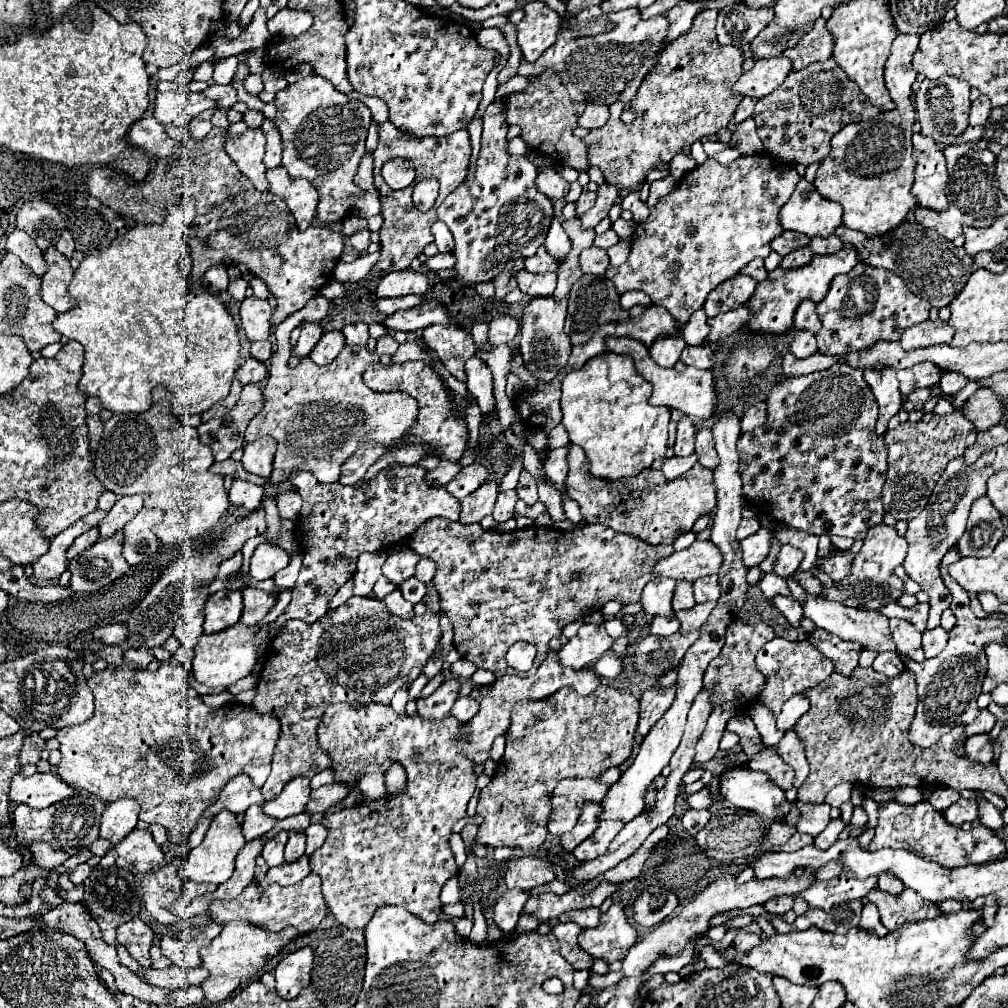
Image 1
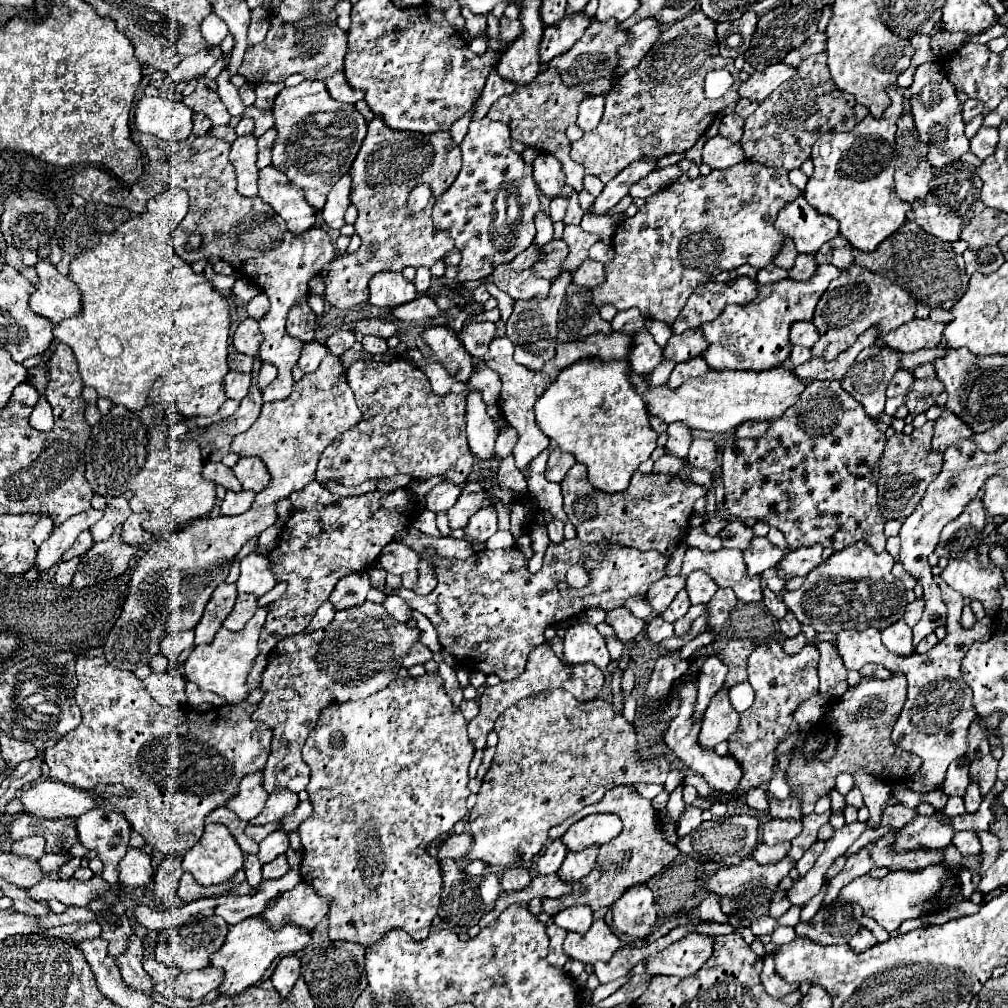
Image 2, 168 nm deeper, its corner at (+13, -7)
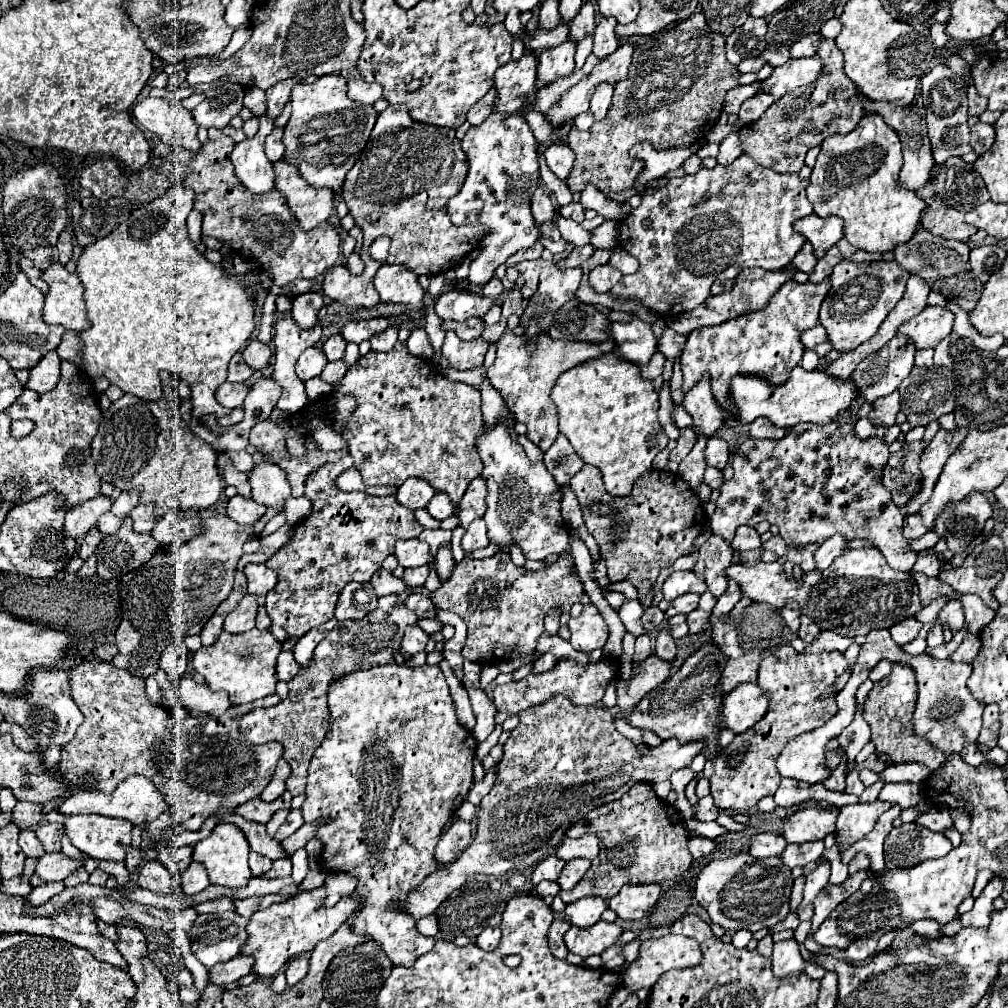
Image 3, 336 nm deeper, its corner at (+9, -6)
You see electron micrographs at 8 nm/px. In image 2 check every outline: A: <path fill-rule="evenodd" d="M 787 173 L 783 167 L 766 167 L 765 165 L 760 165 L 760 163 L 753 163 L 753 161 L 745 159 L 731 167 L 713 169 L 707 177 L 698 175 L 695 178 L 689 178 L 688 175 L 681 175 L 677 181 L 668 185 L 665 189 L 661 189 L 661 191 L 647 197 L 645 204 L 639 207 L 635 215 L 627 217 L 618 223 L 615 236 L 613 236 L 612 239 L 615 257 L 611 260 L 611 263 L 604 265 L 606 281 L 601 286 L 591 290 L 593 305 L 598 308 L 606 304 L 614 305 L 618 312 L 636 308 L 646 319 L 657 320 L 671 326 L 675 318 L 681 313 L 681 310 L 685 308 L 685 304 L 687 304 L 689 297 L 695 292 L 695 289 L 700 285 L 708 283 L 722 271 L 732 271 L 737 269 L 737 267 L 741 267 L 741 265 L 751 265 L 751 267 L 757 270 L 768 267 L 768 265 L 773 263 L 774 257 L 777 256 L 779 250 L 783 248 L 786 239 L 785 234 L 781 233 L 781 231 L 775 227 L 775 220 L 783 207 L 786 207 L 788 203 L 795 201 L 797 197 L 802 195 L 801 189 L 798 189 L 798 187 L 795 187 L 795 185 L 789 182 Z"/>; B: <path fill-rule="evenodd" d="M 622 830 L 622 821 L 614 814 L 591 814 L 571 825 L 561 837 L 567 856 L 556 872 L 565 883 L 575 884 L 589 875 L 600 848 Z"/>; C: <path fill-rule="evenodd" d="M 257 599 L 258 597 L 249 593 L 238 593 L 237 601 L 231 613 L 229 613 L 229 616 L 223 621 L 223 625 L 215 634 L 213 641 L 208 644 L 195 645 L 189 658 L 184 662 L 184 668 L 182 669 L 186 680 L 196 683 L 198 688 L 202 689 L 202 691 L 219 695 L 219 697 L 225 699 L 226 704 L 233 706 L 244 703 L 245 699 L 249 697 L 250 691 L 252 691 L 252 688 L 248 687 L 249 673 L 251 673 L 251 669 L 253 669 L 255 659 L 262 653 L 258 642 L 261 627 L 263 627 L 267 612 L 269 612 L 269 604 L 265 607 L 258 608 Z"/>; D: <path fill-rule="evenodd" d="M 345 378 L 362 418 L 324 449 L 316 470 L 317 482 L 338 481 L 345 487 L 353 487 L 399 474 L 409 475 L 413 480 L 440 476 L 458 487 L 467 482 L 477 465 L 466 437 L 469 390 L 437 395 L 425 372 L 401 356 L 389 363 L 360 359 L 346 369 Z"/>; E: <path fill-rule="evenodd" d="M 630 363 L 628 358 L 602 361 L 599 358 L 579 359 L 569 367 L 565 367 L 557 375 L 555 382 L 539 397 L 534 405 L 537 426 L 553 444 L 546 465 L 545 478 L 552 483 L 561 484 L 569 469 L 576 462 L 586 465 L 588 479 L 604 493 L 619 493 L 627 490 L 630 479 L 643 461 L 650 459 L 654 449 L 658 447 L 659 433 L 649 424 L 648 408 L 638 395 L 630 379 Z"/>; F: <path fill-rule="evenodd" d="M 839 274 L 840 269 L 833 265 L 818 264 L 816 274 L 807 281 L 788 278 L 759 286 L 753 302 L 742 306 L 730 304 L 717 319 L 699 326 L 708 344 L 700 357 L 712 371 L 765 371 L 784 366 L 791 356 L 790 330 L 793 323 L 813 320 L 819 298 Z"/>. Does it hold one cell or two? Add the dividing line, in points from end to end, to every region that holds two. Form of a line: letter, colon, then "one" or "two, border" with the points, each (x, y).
A: one
B: two, border (600, 847), (592, 845), (582, 850), (569, 850), (567, 852)
C: two, border (258, 608), (239, 630), (230, 630), (221, 626)
D: one
E: two, border (553, 445), (555, 444), (569, 452), (576, 461)
F: one

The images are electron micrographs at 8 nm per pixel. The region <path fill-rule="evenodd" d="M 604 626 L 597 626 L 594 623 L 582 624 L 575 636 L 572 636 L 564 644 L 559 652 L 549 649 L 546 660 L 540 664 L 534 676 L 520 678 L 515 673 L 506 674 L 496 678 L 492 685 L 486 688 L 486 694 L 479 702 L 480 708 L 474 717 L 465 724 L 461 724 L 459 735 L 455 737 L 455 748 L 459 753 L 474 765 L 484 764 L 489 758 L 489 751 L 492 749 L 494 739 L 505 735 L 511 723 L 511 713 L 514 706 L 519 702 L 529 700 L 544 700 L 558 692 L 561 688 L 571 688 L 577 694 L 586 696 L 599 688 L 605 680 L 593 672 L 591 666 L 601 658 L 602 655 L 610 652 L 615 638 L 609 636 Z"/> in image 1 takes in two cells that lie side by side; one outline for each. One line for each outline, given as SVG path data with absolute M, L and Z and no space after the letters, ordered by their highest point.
M583 623L577 634L557 652L560 665L581 670L591 667L602 655L610 652L616 639L610 637L604 628Z
M549 649L546 660L540 664L534 676L520 678L515 676L515 673L506 674L501 678L496 678L493 684L486 688L486 694L479 702L480 708L477 714L465 724L461 724L459 735L454 740L455 748L458 748L459 753L471 760L474 765L484 764L489 758L489 751L492 749L494 739L505 735L508 731L512 709L516 704L529 700L544 700L547 696L551 696L551 694L565 687L571 688L577 694L586 696L599 688L604 681L593 672L591 667L581 670L562 667L557 652Z

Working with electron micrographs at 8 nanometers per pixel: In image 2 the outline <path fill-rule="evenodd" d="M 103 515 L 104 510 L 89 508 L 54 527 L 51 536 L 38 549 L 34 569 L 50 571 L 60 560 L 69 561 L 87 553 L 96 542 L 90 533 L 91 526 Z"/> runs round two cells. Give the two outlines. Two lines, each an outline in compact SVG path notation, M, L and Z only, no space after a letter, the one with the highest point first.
M89 508L54 527L51 536L38 549L34 569L40 572L50 571L51 567L61 560L63 553L75 543L78 535L90 530L103 515L104 510Z
M90 530L83 531L78 535L75 543L63 553L61 561L69 561L73 559L73 557L83 556L89 549L91 549L91 546L93 546L95 542L93 536L91 536Z

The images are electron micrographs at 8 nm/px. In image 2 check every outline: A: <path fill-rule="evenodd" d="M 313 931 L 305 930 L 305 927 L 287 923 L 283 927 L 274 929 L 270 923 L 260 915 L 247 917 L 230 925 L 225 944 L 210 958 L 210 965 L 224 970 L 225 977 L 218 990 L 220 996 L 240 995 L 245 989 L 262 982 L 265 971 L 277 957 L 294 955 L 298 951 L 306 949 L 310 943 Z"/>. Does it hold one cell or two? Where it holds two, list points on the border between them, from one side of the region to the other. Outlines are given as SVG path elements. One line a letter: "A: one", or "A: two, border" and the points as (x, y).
A: one

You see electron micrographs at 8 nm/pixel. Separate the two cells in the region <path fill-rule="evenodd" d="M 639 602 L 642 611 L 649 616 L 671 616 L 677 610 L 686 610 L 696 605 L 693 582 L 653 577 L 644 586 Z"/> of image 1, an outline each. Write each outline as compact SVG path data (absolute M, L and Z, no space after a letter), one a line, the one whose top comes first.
M653 577L644 589L639 600L642 611L649 616L671 616L673 608L671 605L672 595L675 592L677 580L667 577Z
M677 580L671 605L673 613L676 613L677 610L686 610L696 605L693 593L693 582Z

